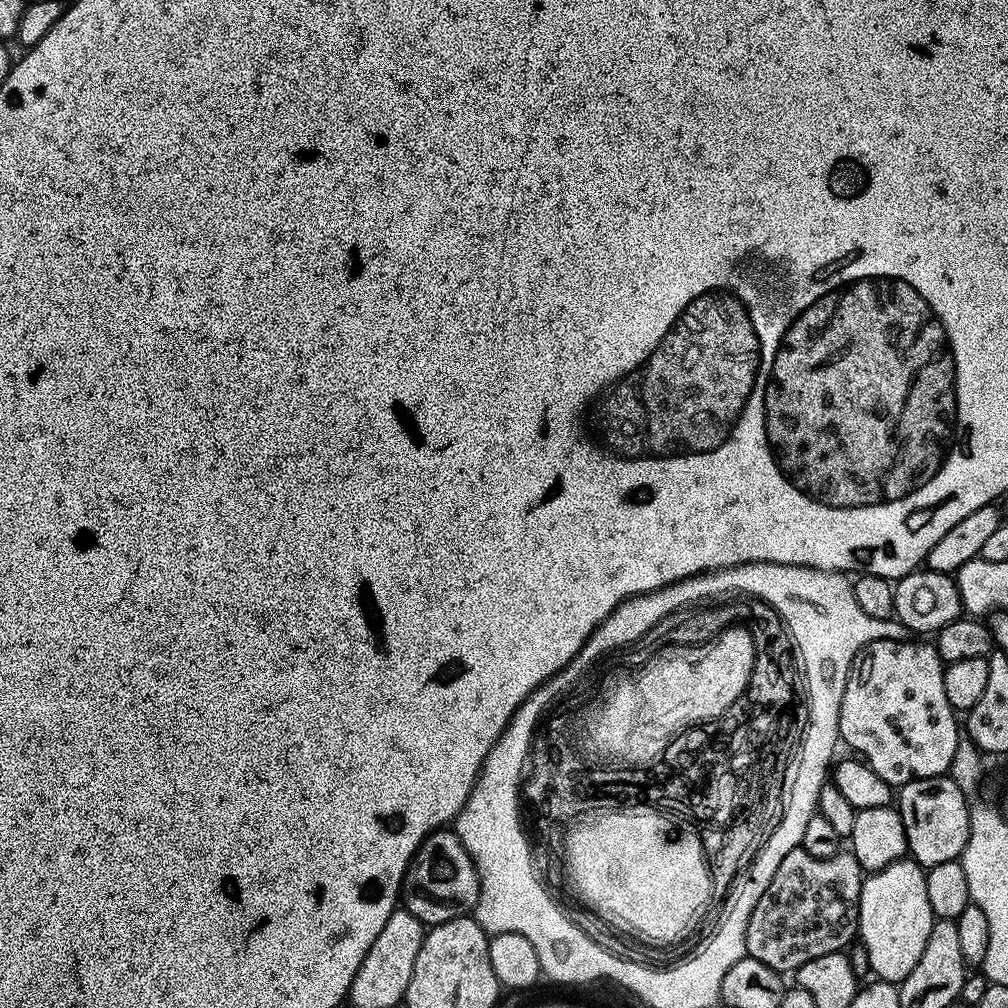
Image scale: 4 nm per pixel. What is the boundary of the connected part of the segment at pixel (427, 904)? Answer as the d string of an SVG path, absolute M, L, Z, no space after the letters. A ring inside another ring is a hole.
M437 830L420 843L400 887L403 911L431 926L469 915L480 897L480 876L455 831Z

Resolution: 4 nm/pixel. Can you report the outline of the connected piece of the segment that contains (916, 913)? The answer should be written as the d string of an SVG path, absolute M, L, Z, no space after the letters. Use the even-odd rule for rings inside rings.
M895 860L882 870L865 875L860 891L858 940L868 956L871 975L899 985L918 966L933 922L930 894L926 894L926 872L915 860Z

